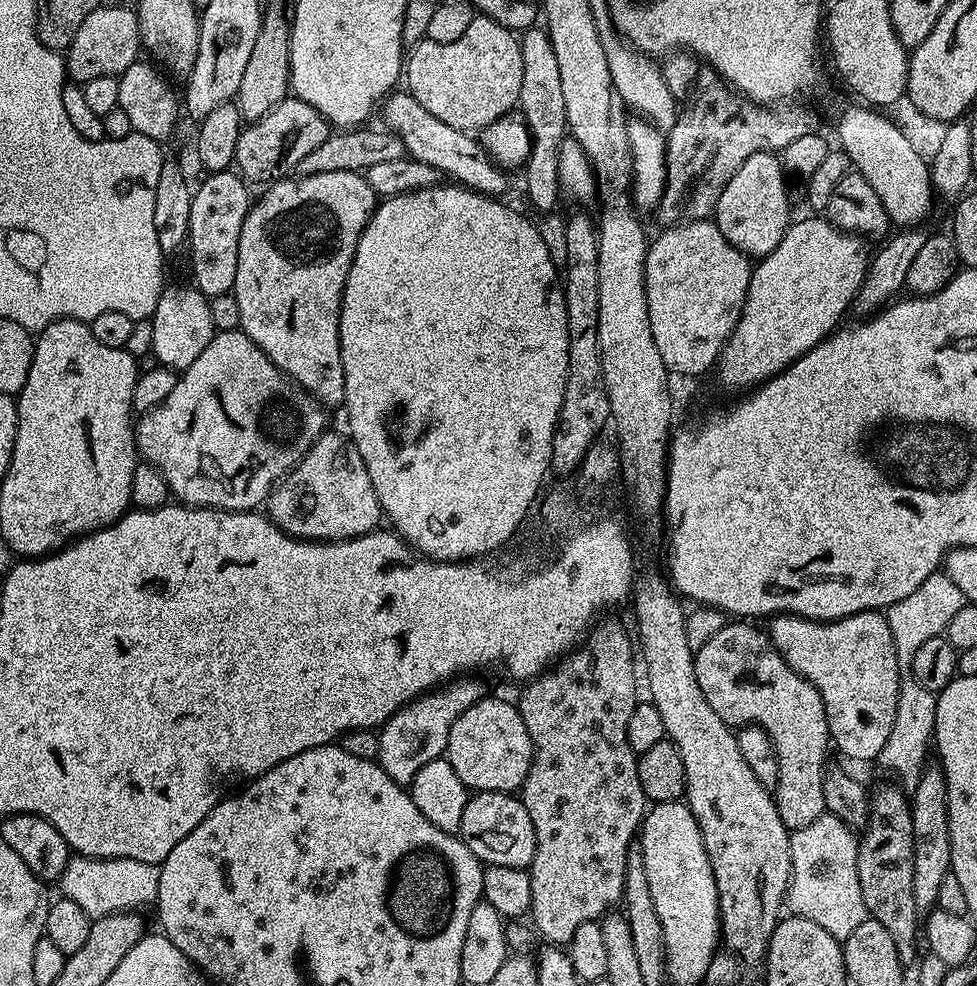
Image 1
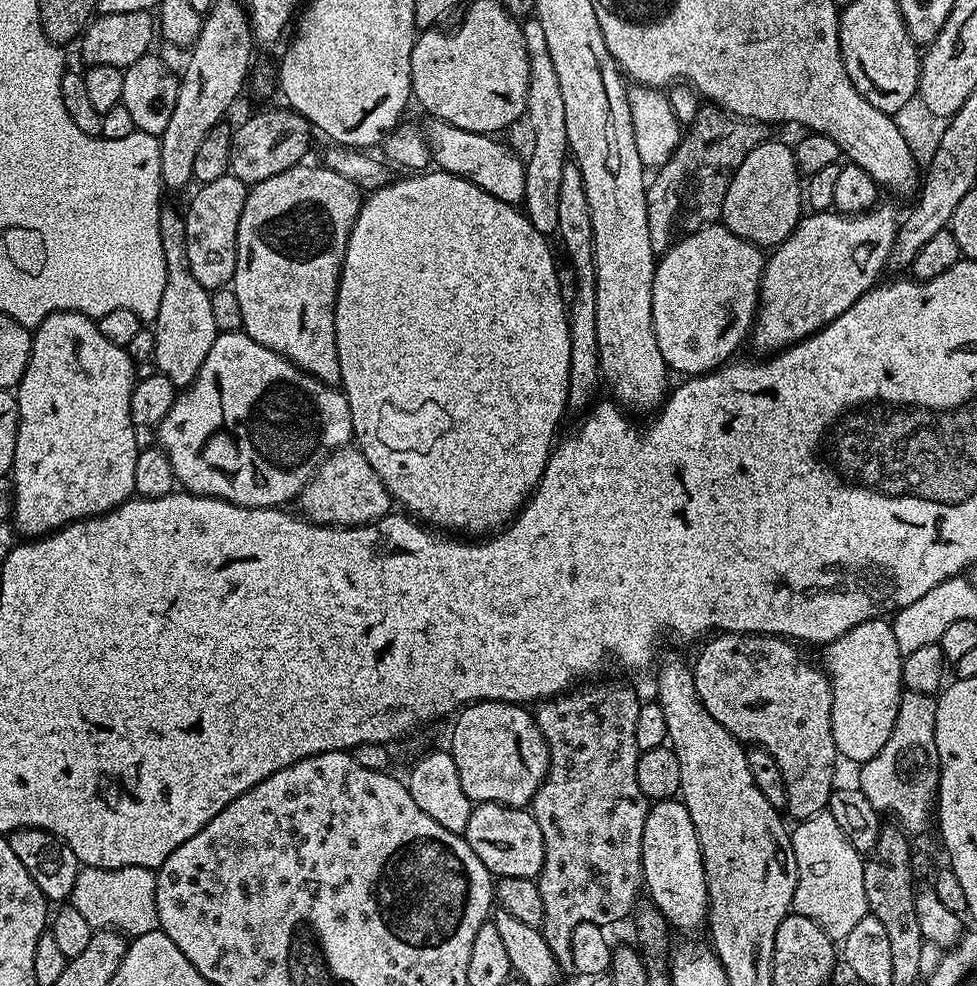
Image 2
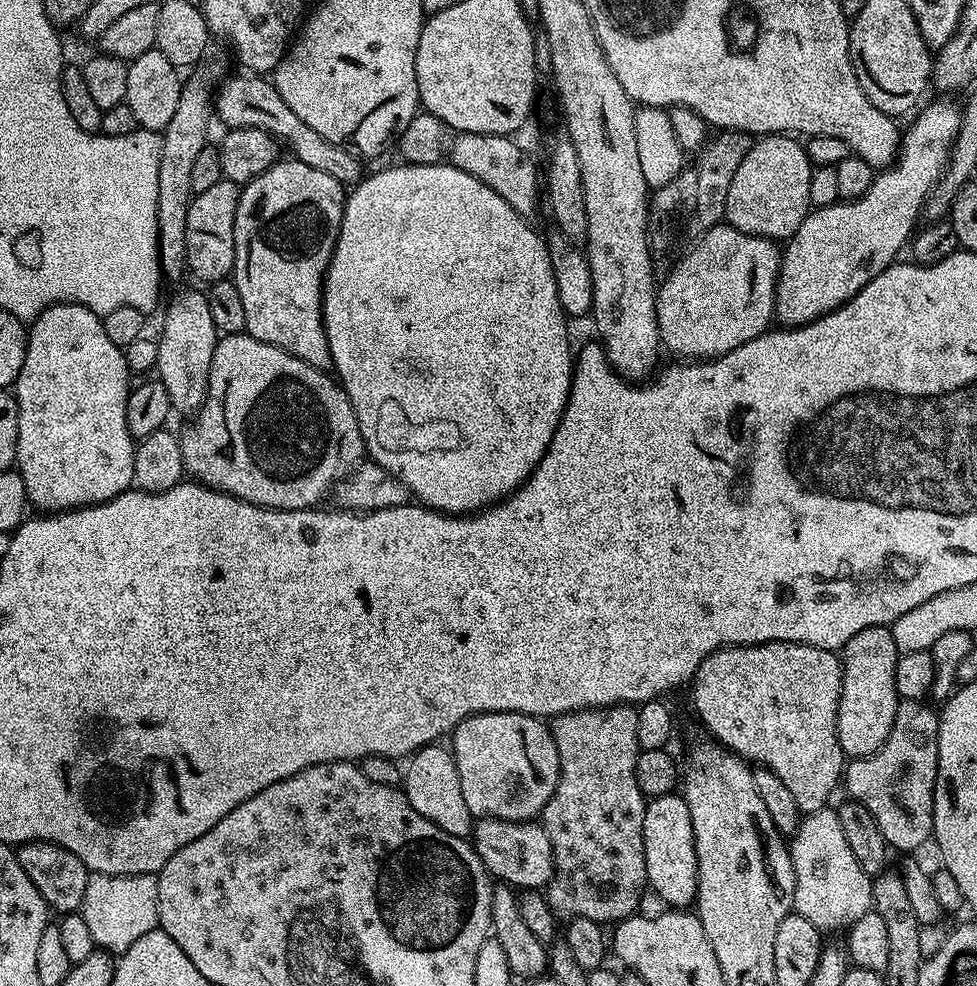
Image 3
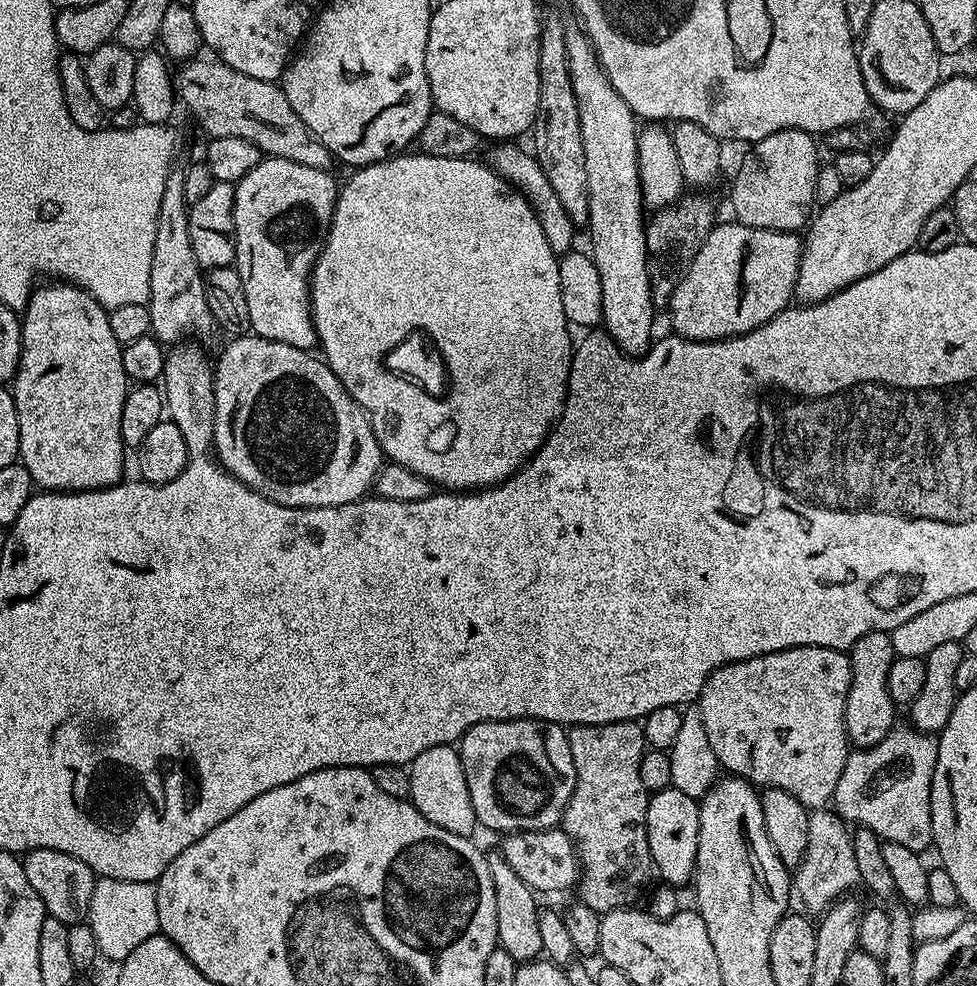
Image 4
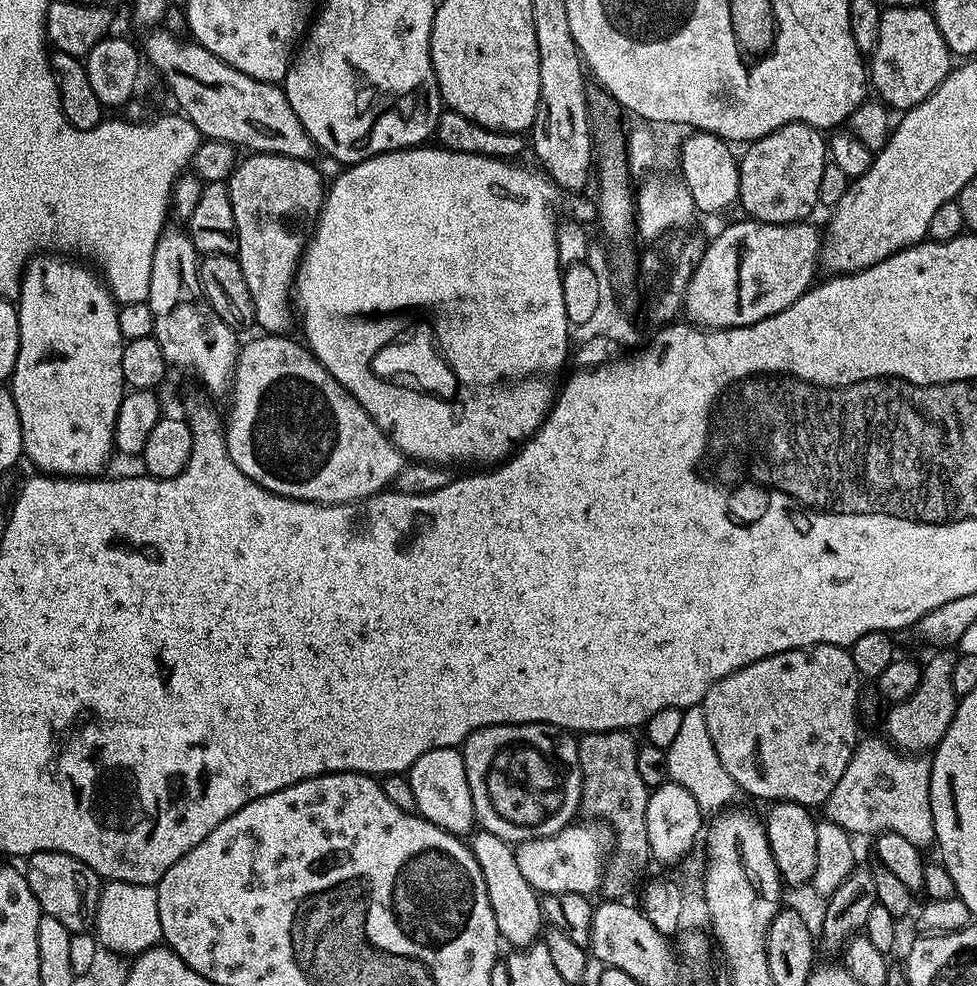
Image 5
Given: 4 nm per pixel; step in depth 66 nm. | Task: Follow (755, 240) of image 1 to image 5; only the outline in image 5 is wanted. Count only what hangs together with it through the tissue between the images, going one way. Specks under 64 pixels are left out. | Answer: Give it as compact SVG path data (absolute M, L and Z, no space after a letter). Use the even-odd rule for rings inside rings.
M784 124L778 130L774 130L770 134L766 134L761 140L751 141L747 145L748 148L744 152L744 157L739 157L738 163L740 166L740 199L739 207L744 207L743 215L745 217L759 220L762 224L798 224L809 219L808 216L815 208L818 208L818 182L822 182L822 170L825 164L830 160L830 148L826 143L826 136L821 129L811 128L808 124Z

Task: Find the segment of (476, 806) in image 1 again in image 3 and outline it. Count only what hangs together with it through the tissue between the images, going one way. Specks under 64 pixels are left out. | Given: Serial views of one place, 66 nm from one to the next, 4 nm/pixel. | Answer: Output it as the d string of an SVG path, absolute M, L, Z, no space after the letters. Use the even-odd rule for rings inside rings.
M481 819L474 828L474 847L489 873L497 881L505 882L513 889L544 890L552 883L552 878L556 875L556 859L552 853L552 842L548 837L548 833L544 831L539 823L523 820Z

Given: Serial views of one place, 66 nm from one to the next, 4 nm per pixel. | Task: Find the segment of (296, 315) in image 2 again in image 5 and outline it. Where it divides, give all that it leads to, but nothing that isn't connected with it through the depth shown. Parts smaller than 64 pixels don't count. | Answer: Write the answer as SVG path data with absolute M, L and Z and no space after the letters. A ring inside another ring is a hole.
M248 154L237 163L236 169L228 177L228 197L230 206L234 206L234 226L238 230L238 250L236 256L242 266L242 275L246 277L246 286L254 302L255 327L264 329L268 334L284 334L288 328L288 308L290 312L290 281L301 255L308 246L316 217L326 195L326 180L320 177L315 163L295 160L274 154Z

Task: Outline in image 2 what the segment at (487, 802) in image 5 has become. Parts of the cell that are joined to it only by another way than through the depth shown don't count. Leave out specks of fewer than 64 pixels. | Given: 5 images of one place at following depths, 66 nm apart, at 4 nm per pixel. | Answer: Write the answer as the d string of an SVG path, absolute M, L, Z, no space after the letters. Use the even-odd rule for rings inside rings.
M477 700L459 709L455 720L450 751L454 766L458 766L458 779L462 781L462 790L466 790L466 798L476 804L494 802L511 808L527 809L547 778L549 766L548 747L542 730L538 730L535 715L527 707L518 704L507 704L501 700Z

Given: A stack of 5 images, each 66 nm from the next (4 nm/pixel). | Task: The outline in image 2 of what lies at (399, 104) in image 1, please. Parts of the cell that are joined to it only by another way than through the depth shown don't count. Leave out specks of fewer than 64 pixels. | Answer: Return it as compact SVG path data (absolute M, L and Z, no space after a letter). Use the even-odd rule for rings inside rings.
M435 118L427 122L426 135L432 150L432 164L439 171L466 178L474 182L474 186L486 190L486 194L494 194L494 198L507 204L516 206L523 201L523 190L526 187L525 161L514 149L507 148L500 138L487 132L462 130Z

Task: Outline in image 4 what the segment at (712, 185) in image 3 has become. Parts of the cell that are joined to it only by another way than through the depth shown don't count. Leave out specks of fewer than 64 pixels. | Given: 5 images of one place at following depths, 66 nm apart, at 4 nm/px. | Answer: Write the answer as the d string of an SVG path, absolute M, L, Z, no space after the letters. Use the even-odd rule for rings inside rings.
M684 194L675 204L661 208L656 216L647 221L644 237L646 238L646 254L648 255L648 281L652 295L652 307L656 310L667 309L670 298L684 277L698 250L711 234L718 217L712 213L712 204L704 194Z

